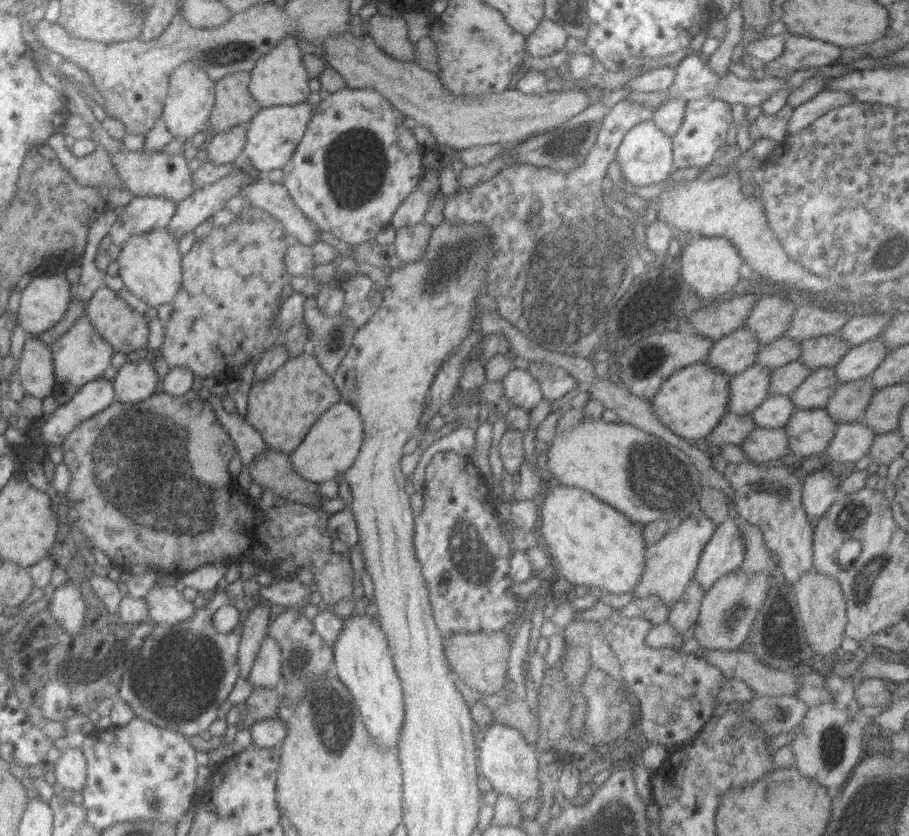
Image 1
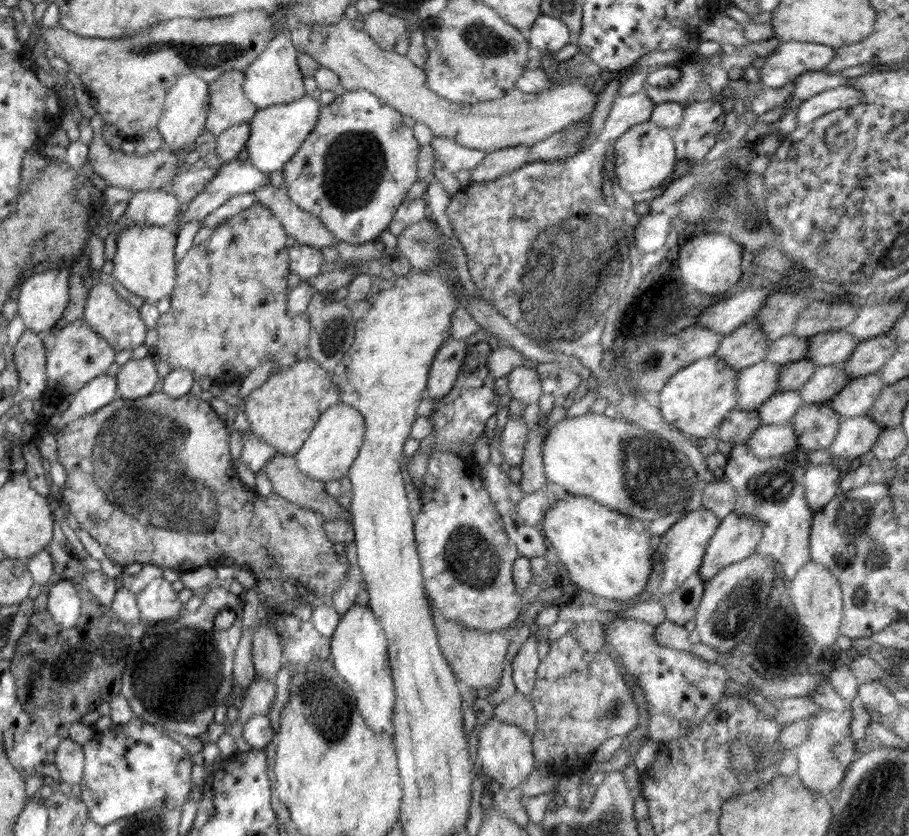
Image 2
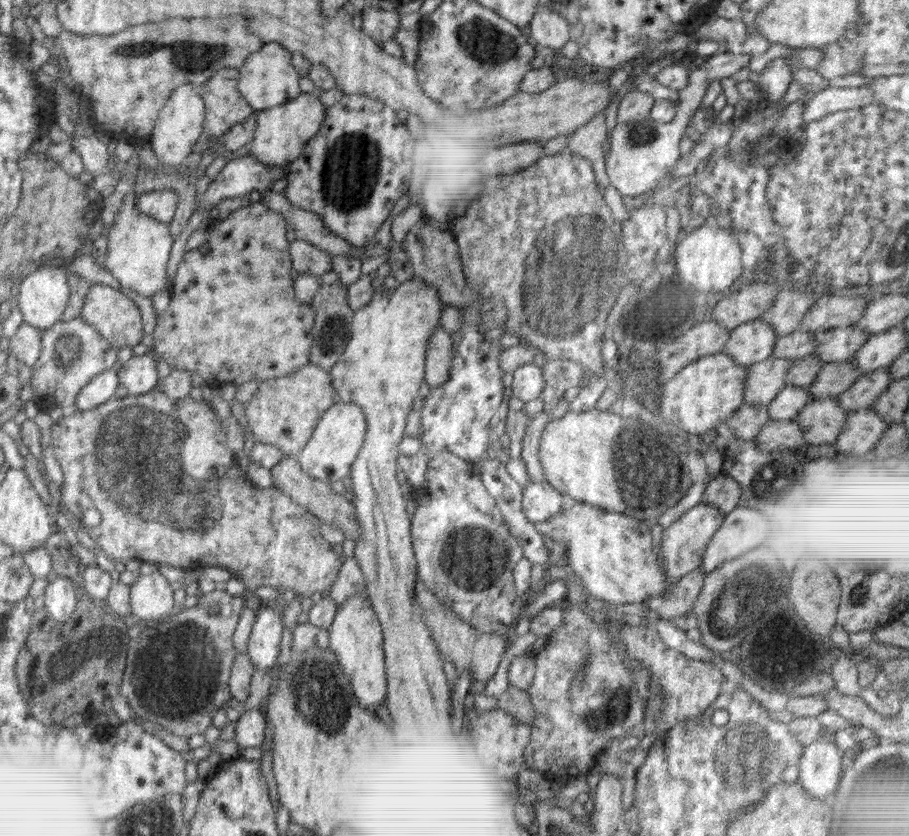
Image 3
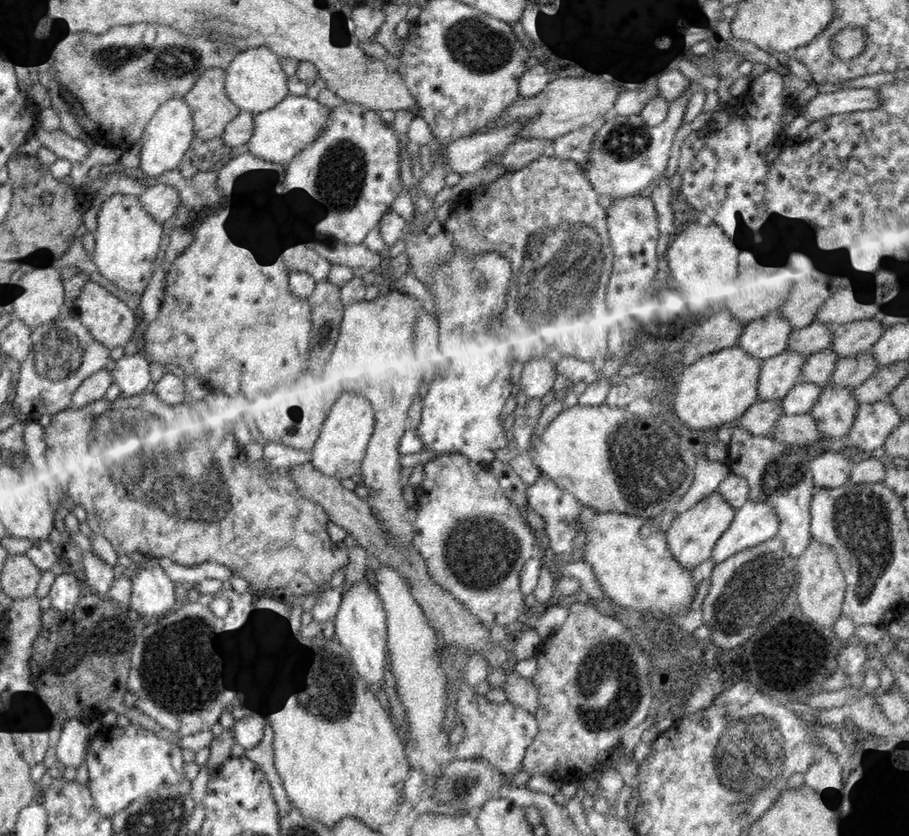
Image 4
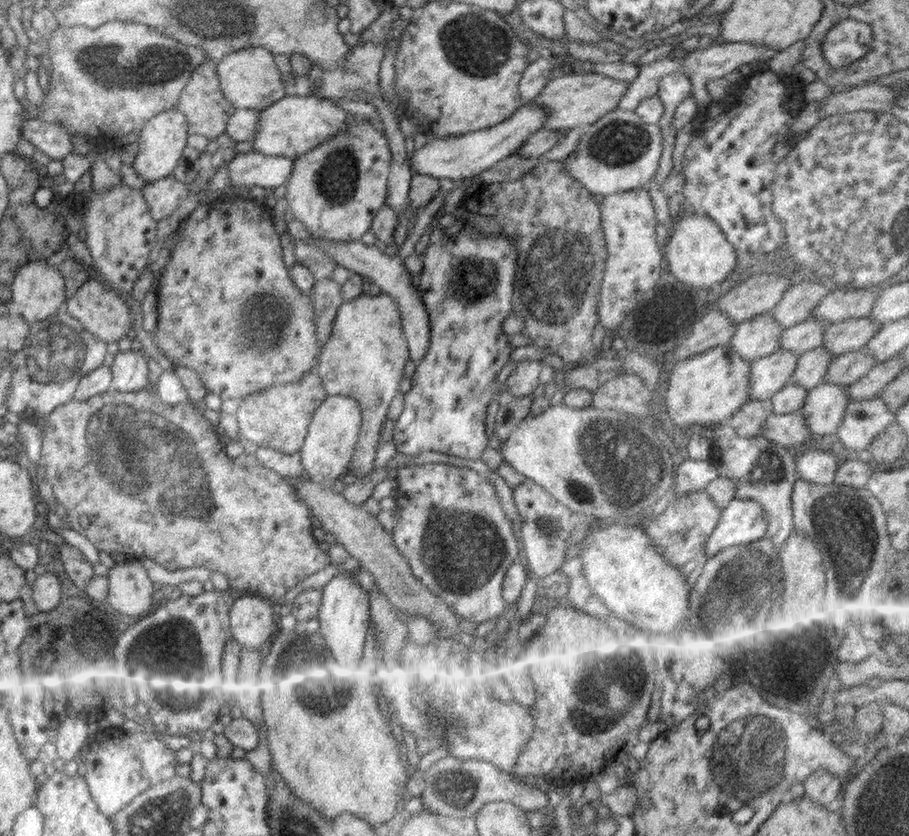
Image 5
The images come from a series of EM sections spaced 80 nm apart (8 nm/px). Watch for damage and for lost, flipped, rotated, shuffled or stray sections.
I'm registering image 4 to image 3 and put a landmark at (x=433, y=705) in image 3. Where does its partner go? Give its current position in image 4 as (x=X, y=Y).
(x=440, y=703)

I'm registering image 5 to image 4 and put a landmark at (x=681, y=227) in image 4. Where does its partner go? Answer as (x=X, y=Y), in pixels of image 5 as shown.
(x=680, y=226)

